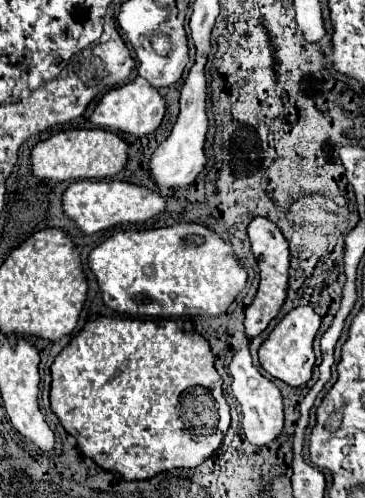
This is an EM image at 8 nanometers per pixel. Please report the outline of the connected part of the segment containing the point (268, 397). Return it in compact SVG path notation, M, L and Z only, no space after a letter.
M247 346L241 348L233 356L233 360L229 364L229 372L233 376L233 384L231 384L233 396L239 400L241 410L243 410L243 430L245 430L247 440L257 448L269 446L283 432L283 418L285 416L283 416L283 398L281 398L279 388L253 366Z

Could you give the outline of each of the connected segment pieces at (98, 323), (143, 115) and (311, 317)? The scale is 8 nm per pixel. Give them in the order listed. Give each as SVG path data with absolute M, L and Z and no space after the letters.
M101 316L93 322L87 322L85 328L57 354L53 366L51 366L51 410L57 414L63 428L77 438L77 444L85 456L91 456L101 468L109 472L119 472L125 480L145 480L153 478L161 472L173 470L173 468L195 468L201 462L205 462L209 456L213 456L227 432L229 426L229 404L225 402L223 388L221 388L221 376L215 370L215 356L209 348L209 342L197 334L183 328L179 320L163 318L163 320L141 320L141 318L121 318L121 316Z
M137 76L135 82L127 82L117 88L111 88L95 106L91 122L99 128L105 128L117 134L147 136L159 128L159 124L163 122L163 116L165 116L165 98L145 78Z
M299 306L299 308L291 310L259 348L261 366L273 378L279 378L289 386L301 386L301 384L309 382L309 378L313 374L313 366L315 366L313 340L315 340L319 326L321 326L321 316L311 306Z

